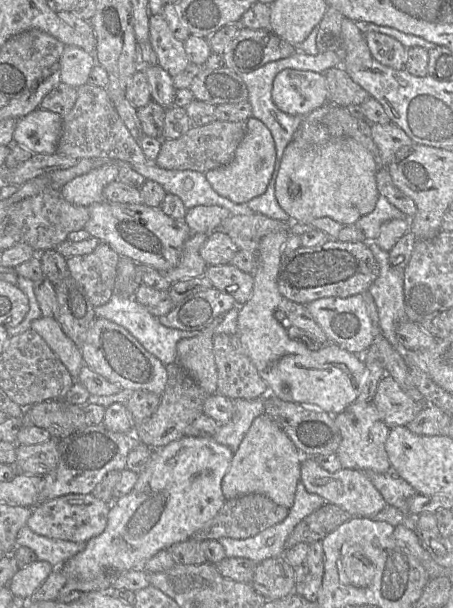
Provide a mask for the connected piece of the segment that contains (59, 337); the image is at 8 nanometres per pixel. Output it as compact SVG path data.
M42 316L32 321L30 329L44 339L76 380L84 365L83 356L80 348L64 333L57 320Z

